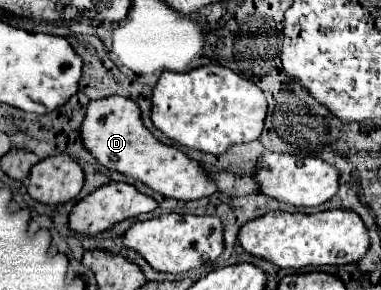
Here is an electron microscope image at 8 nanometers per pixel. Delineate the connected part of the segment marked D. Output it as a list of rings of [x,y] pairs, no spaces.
[[[111,95],[99,101],[89,101],[81,123],[81,141],[85,149],[107,169],[131,175],[165,197],[201,199],[217,191],[217,187],[205,179],[205,173],[197,167],[197,161],[189,159],[185,153],[181,157],[179,147],[161,143],[143,127],[139,107],[127,97]]]

